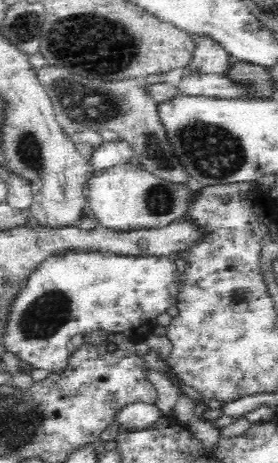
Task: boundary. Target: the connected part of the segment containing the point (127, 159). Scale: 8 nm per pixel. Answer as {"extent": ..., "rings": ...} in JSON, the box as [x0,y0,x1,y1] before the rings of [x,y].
{"extent":[88,141,135,171],"rings":[[[104,141],[103,145],[99,145],[94,149],[88,160],[91,171],[105,169],[124,163],[131,163],[135,160],[135,150],[129,144],[129,141]]]}

